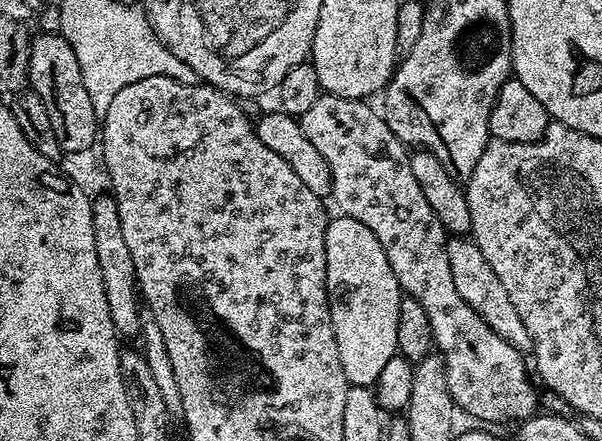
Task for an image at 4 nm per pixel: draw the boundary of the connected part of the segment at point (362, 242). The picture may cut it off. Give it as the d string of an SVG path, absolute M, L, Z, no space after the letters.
M336 216L329 221L326 228L326 292L330 320L334 328L334 340L338 344L338 360L342 360L342 372L346 372L346 380L353 386L375 387L378 372L398 351L398 308L402 291L394 276L394 268L390 268L390 260L386 260L386 252L382 244L378 244L378 236L353 218Z

